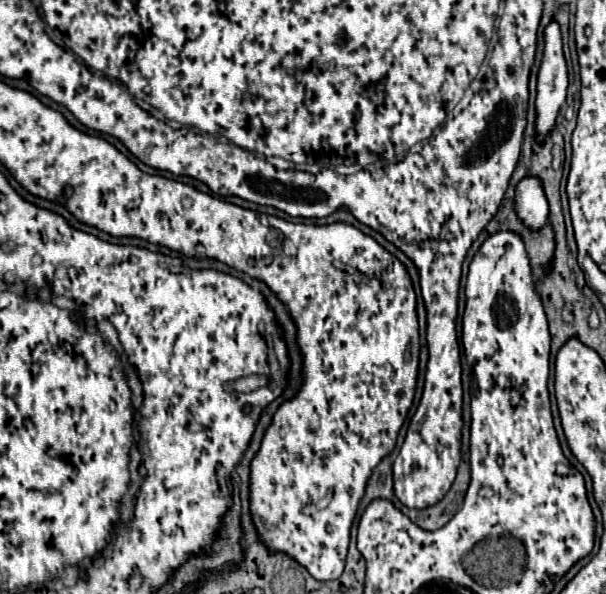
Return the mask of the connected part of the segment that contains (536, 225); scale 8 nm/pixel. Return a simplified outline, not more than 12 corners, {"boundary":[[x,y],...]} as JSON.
{"boundary":[[537,178],[517,184],[515,210],[531,230],[543,228],[549,204]]}

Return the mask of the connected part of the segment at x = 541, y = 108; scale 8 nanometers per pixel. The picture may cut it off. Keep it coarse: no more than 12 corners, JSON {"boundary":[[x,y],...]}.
{"boundary":[[559,24],[545,28],[537,78],[537,134],[553,130],[567,95]]}

